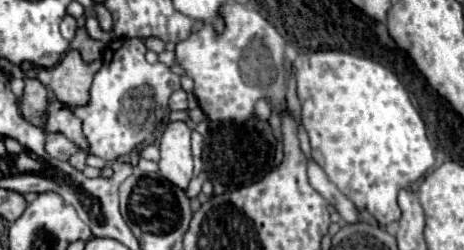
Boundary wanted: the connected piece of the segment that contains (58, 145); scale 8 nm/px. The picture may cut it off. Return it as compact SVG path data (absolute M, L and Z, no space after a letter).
M49 133L45 149L51 157L57 157L61 161L69 159L71 153L75 153L75 145L71 145L71 141L67 141L67 137L63 137L61 133Z

